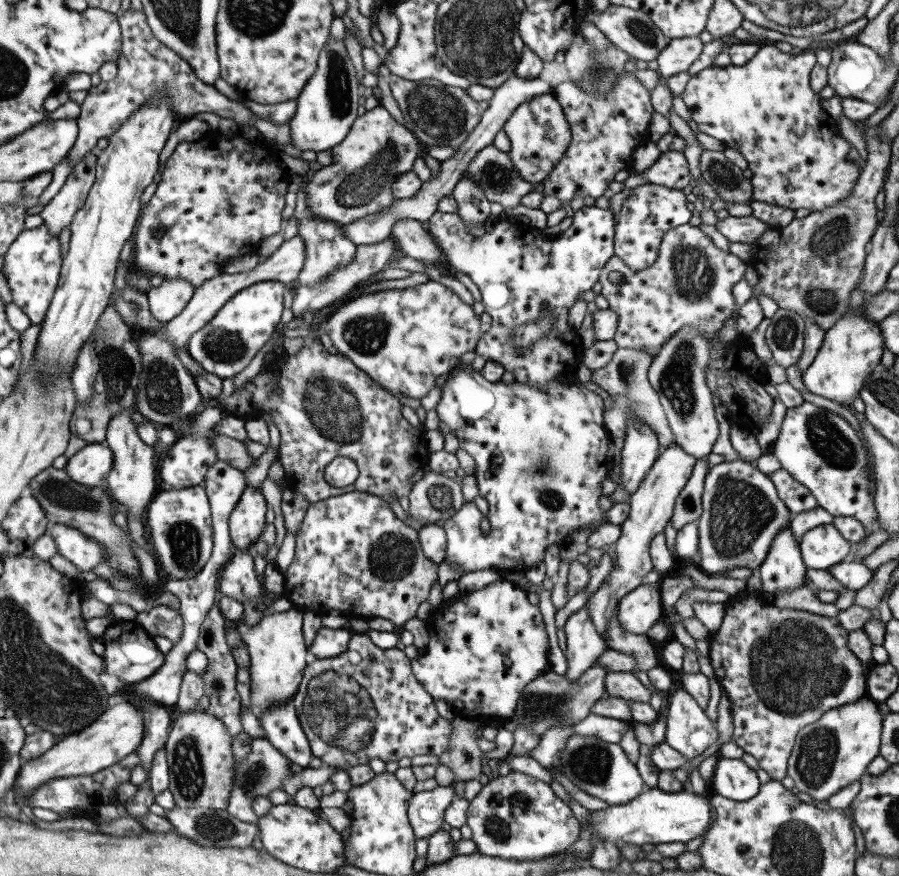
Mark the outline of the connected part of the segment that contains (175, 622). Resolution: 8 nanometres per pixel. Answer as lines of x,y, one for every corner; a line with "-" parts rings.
167,606
149,607
138,612
135,622
141,625
149,636
164,636
172,643
179,640
182,633
182,619
178,610

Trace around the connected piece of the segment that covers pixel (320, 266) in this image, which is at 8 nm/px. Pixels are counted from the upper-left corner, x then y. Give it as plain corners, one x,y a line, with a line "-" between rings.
308,171
305,175
302,175
304,182
302,182
302,185
298,188
297,199
295,199
295,209
293,209
292,215
295,220
293,228
297,228
297,235
303,238
304,242
304,263
298,272
295,283
306,284
307,286
322,282
326,276
335,272
336,268
343,268
348,262
354,259
356,251
356,246
350,240
347,240
346,236
342,233
342,227
339,223
317,219
317,217
313,217
313,213
309,211
304,186
311,173
312,171

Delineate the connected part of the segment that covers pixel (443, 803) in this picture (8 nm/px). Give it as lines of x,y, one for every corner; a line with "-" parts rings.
457,780
449,786
437,786
433,790
412,793
407,805
407,818
413,834
429,837
441,829
444,810
458,796
461,783

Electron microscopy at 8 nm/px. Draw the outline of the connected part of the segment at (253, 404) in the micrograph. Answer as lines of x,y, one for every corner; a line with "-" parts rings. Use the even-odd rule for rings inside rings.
303,337
301,349
286,358
276,353
266,368
237,391
221,400
219,408
229,415
242,420
262,418
269,415
280,434
278,454
276,458
283,467
285,487
300,492
309,503
325,500
346,492
366,492
381,497
389,504
392,498
407,497
412,484
408,481
415,470
427,466
428,444
424,430
411,426
400,413
402,406
393,397
393,393
383,391
381,386
372,381
363,371
359,370
347,357
331,355
323,348
317,338
-
335,458
351,459
358,468
357,478
342,487
331,486
324,479
324,468

